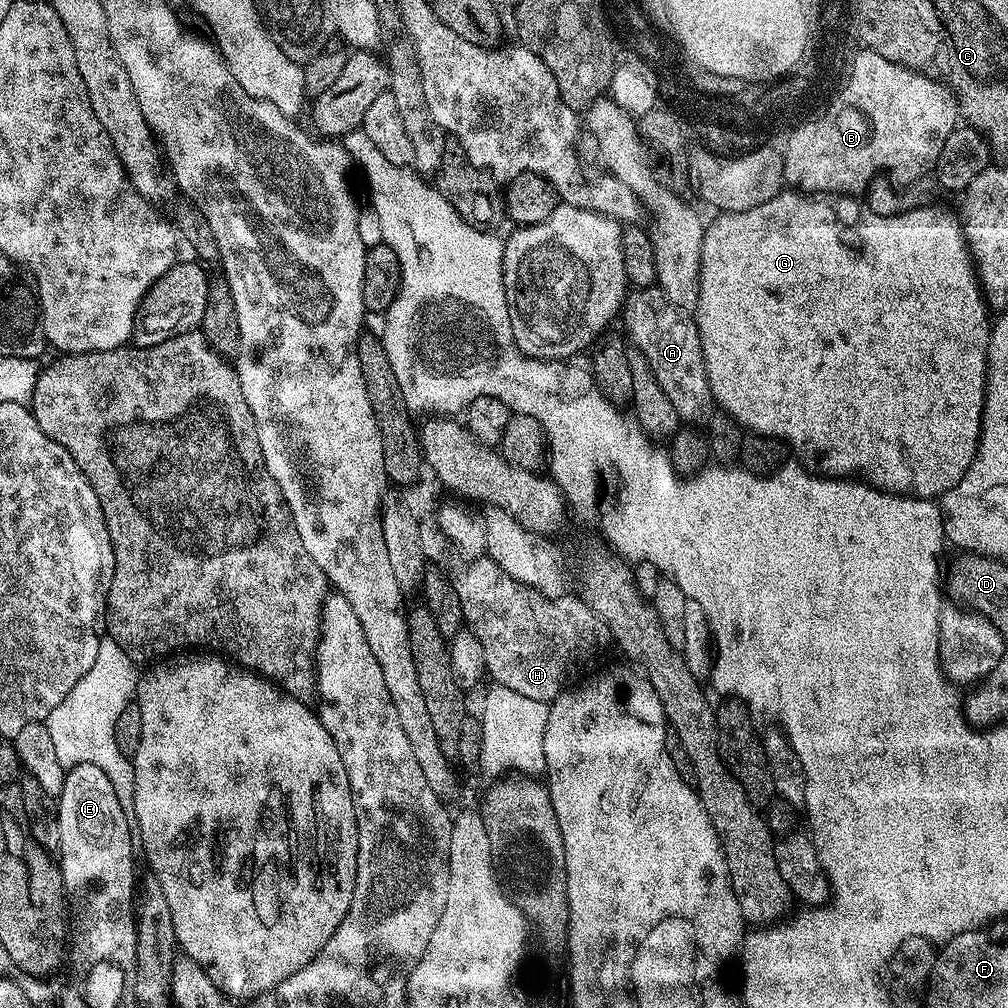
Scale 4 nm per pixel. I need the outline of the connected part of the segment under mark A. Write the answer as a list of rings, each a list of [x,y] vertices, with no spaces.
[[[659,286],[633,291],[625,299],[622,320],[623,316],[623,331],[631,347],[646,354],[646,362],[650,362],[654,378],[658,378],[658,386],[666,390],[666,398],[670,398],[681,421],[692,426],[707,421],[714,411],[714,401],[706,374],[700,331],[695,323],[690,322],[689,317],[674,306],[674,302],[670,302],[670,298],[666,298]]]

